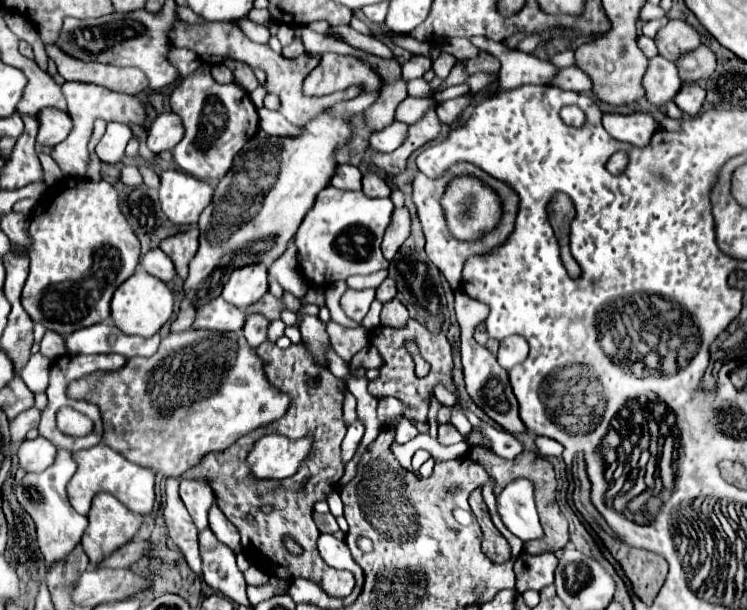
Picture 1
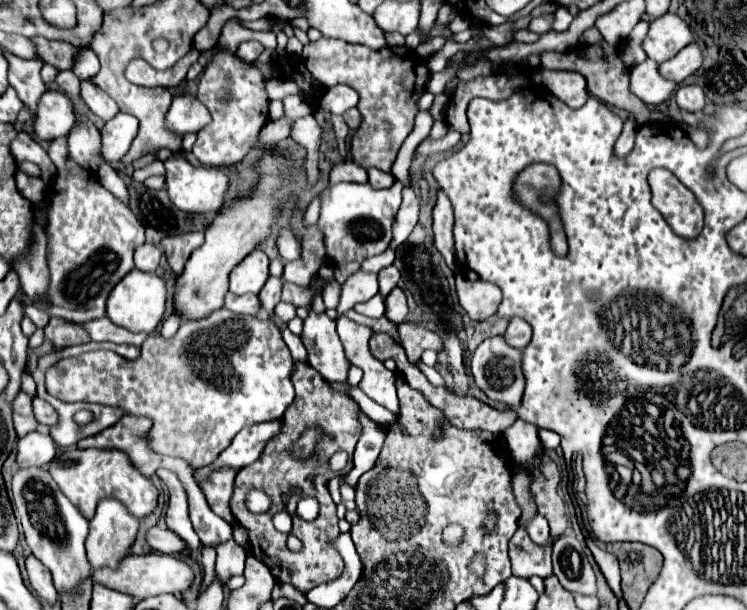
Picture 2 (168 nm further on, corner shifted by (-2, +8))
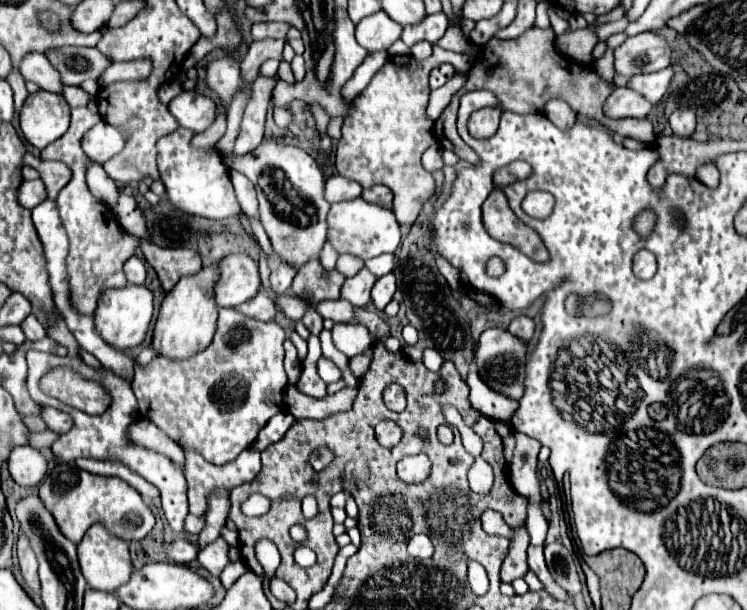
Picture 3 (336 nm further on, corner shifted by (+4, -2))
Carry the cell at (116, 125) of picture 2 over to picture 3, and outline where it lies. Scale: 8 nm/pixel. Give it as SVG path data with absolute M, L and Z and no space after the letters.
M104 121L92 127L82 139L84 153L98 163L106 163L114 155L118 155L118 151L122 151L122 145L126 145L122 133Z

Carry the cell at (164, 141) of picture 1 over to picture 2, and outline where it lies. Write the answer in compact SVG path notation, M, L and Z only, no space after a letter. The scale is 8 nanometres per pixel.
M178 95L174 97L168 113L166 113L166 125L174 133L186 135L186 133L198 133L202 127L206 127L212 121L210 111L206 105L200 105L196 95Z

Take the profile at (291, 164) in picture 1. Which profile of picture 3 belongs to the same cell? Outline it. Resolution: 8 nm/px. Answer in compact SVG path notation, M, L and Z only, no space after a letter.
M218 265L202 267L196 275L182 277L174 289L164 297L156 325L152 345L158 349L158 355L170 359L188 359L194 353L208 347L216 331L218 305L214 299L214 287L218 283Z

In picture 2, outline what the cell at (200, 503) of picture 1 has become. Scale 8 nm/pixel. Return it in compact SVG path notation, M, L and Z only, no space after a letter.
M282 419L266 421L266 423L252 425L252 427L248 427L248 429L242 429L242 431L234 437L232 445L230 445L226 451L222 451L212 465L206 465L206 467L194 471L196 483L200 483L212 469L216 469L216 467L220 467L220 465L246 467L246 465L254 463L256 459L260 459L266 443L268 443L272 437L276 437L276 433L280 433L280 429L282 429Z

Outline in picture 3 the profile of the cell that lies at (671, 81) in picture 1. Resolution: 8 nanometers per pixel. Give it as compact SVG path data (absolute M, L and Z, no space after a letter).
M616 87L604 105L604 113L612 119L644 119L650 113L650 109L652 103L648 99L642 99L642 95L638 95L636 91L630 91L630 87Z

